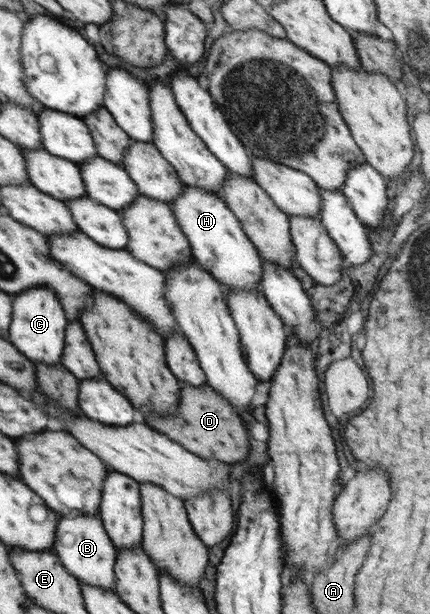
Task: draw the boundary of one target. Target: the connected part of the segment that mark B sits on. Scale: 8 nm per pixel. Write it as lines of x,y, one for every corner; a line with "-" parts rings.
62,516
59,520
53,550
60,556
67,569
81,584
98,586
110,591
116,587
116,559
119,550
104,527
100,516

